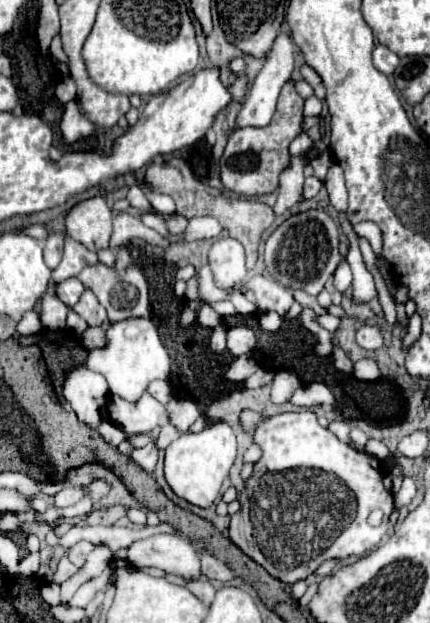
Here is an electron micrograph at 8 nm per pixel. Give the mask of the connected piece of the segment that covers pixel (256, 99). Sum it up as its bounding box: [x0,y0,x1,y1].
[236,33,298,127]

